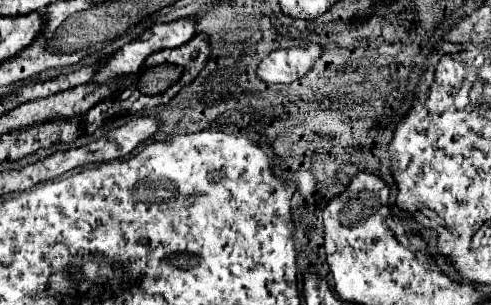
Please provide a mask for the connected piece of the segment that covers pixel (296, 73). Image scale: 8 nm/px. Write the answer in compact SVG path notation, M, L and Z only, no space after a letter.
M313 43L273 51L259 63L259 77L265 83L291 83L313 67L319 53L321 47Z

